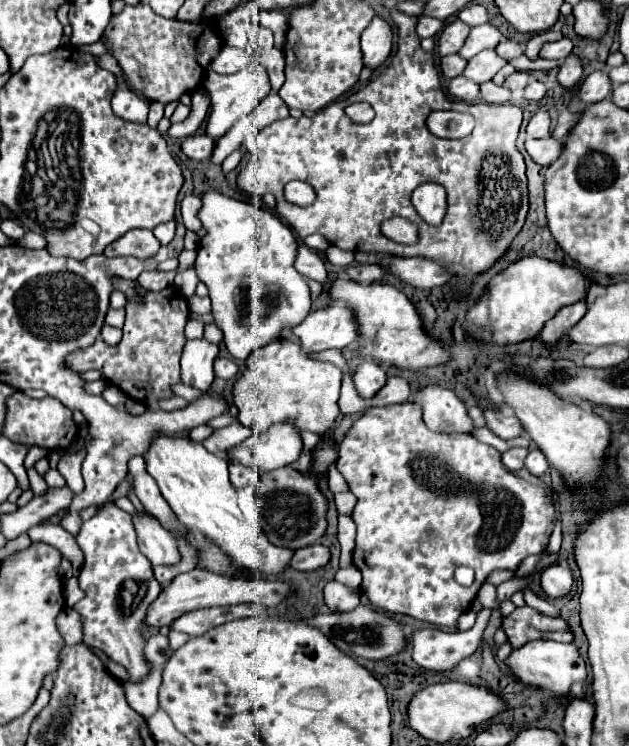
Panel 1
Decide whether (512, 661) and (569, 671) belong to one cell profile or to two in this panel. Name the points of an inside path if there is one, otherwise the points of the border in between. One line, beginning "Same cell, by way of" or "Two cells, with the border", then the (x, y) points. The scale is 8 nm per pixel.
Same cell, by way of (541, 665)

